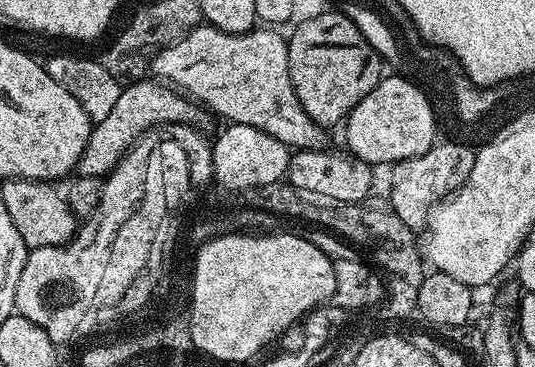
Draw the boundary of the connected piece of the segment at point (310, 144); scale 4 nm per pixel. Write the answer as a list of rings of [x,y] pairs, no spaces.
[[[202,25],[189,30],[183,39],[169,47],[164,47],[153,59],[151,71],[158,80],[176,89],[181,95],[196,101],[202,108],[210,107],[217,115],[222,115],[229,123],[251,125],[271,133],[291,149],[316,151],[322,146],[323,129],[303,109],[289,76],[289,44],[286,36],[277,29],[254,29],[242,35],[232,35],[217,27]]]

